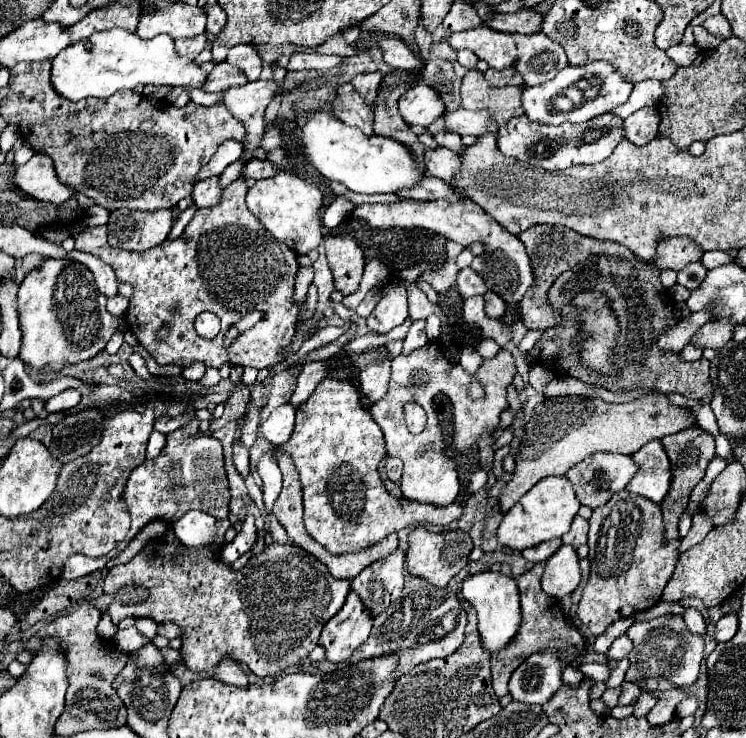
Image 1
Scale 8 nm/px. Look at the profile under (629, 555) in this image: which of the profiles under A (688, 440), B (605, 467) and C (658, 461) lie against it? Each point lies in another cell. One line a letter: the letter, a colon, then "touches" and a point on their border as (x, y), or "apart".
A: touches (664, 526)
B: touches (609, 499)
C: touches (643, 496)

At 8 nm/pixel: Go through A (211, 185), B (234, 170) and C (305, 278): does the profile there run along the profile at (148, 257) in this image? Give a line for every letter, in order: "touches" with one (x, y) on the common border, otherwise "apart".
A: touches (213, 205)
B: touches (230, 184)
C: touches (293, 289)

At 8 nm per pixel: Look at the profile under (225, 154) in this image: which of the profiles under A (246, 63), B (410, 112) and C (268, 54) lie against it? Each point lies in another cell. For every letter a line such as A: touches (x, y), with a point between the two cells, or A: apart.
A: apart
B: apart
C: apart

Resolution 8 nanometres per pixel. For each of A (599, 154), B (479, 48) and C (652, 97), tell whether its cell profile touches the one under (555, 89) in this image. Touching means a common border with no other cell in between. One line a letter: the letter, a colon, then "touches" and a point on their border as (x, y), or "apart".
A: touches (563, 122)
B: touches (548, 80)
C: touches (625, 101)

